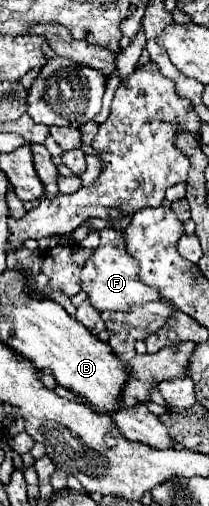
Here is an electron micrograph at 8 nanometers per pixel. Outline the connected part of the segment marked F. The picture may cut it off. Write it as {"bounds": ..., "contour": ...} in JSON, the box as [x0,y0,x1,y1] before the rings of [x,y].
{"bounds":[82,228,160,312],"contour":[[[104,228],[100,230],[100,246],[94,250],[90,260],[82,268],[82,290],[88,294],[88,300],[98,312],[104,312],[104,310],[128,312],[128,308],[134,304],[160,300],[160,292],[156,292],[152,286],[146,286],[138,278],[136,268],[138,268],[136,260],[132,260],[132,256],[128,256],[124,250],[122,232]]]}

